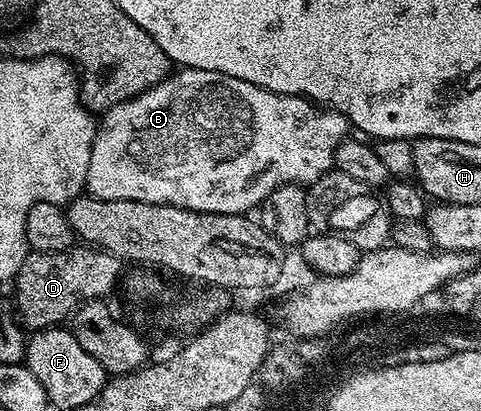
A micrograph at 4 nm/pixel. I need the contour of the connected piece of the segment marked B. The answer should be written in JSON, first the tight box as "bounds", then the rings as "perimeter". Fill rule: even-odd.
{"bounds":[84,68,350,215],"perimeter":[[[198,68],[177,69],[157,86],[103,111],[101,118],[90,168],[86,168],[84,189],[91,197],[166,204],[199,214],[247,215],[279,186],[319,181],[333,169],[336,149],[350,134],[348,118],[337,110],[321,108],[298,94],[270,92],[258,84]]]}

